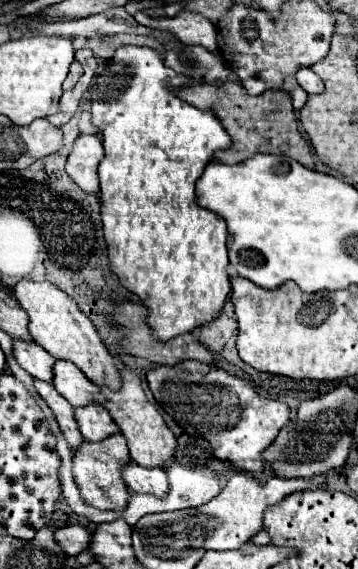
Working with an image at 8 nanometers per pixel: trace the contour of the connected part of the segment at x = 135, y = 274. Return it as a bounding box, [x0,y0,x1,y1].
[90,46,232,342]

